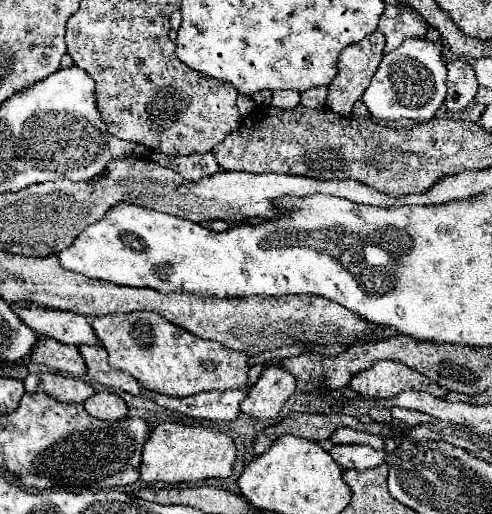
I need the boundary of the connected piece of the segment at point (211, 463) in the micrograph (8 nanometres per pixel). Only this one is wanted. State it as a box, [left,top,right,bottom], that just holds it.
[141,423,237,483]

